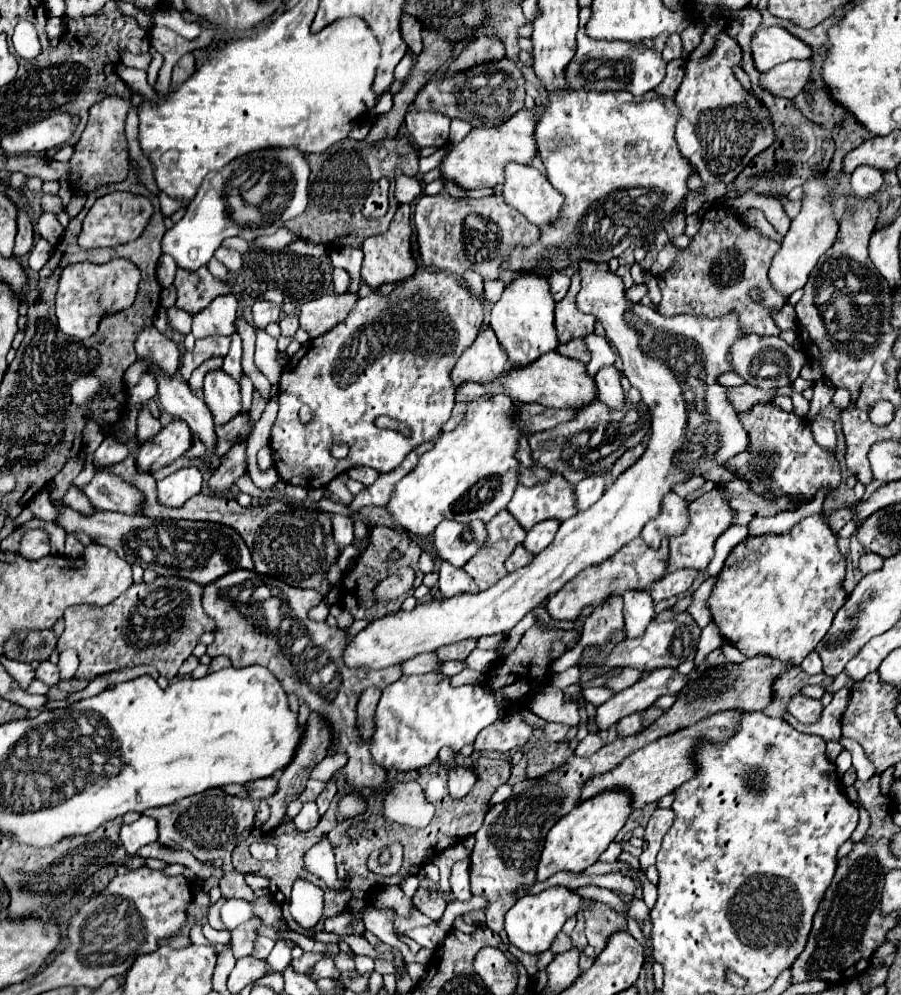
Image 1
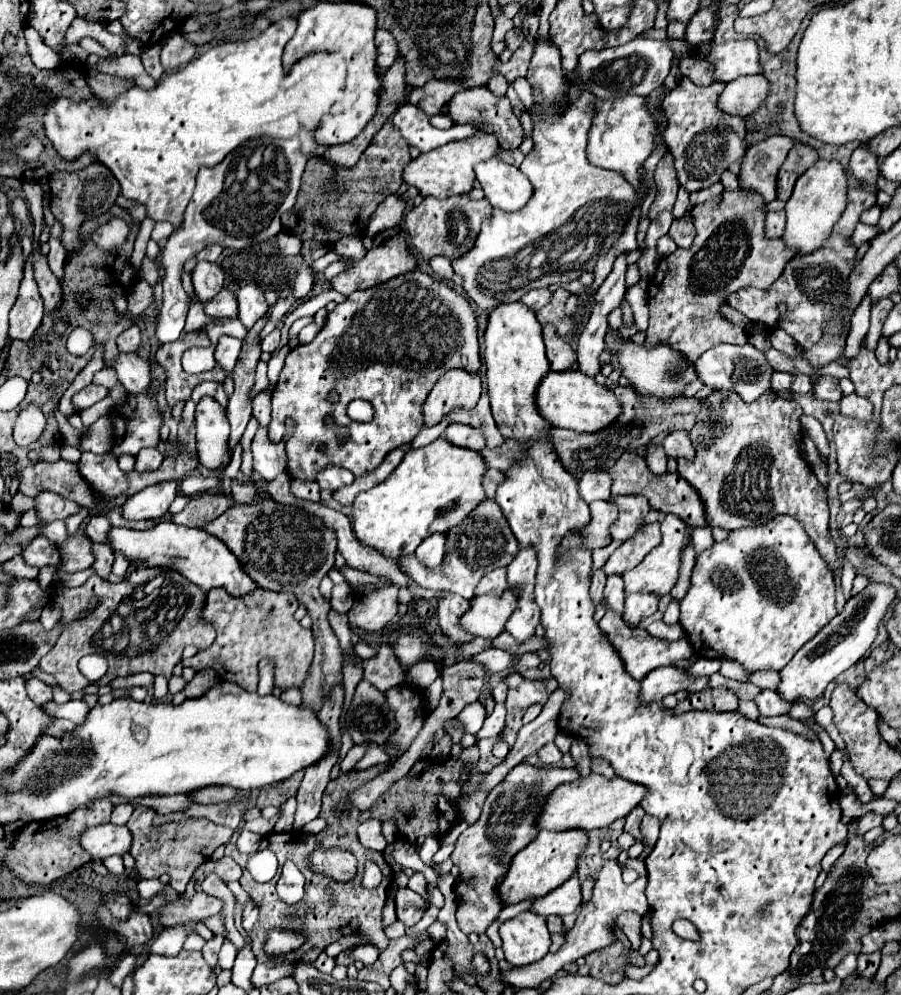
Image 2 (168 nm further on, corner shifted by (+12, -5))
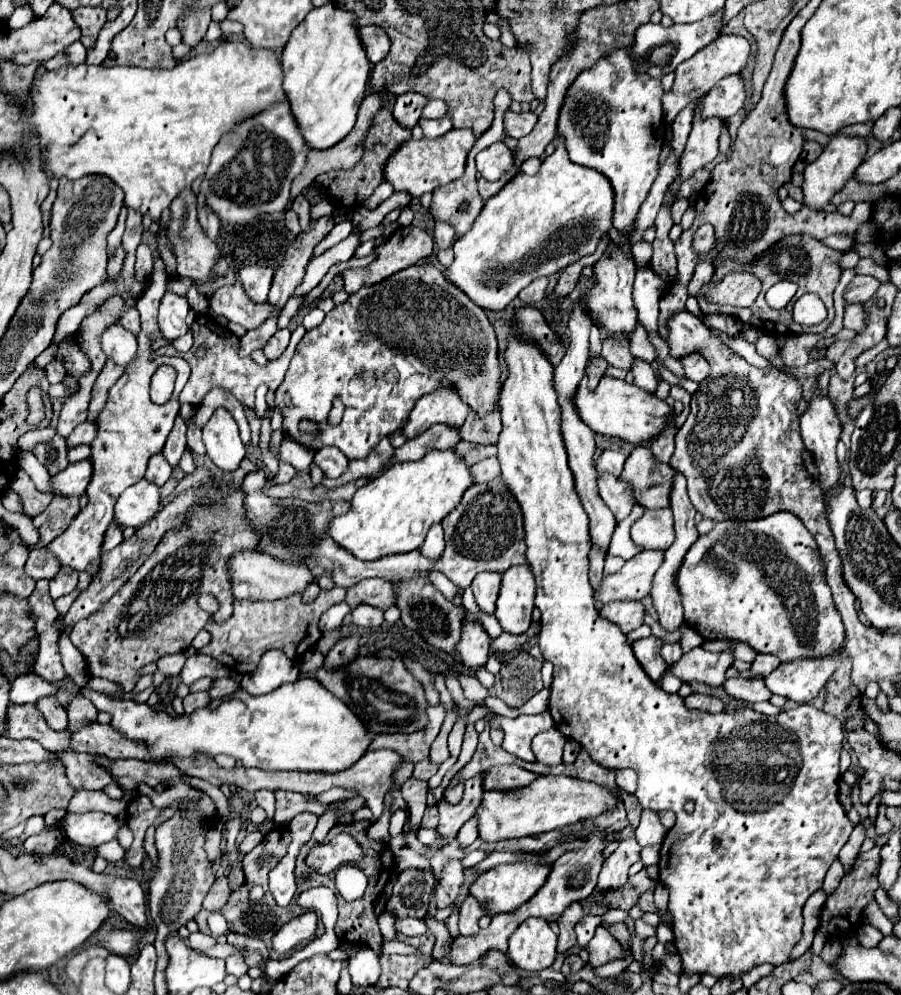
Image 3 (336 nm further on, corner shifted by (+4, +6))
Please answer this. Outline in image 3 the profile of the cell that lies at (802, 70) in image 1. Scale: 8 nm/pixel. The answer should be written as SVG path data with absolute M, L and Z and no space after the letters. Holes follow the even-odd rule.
M741 74L725 76L721 82L717 82L705 98L703 116L717 116L717 118L729 118L737 114L747 98L745 90L745 78Z

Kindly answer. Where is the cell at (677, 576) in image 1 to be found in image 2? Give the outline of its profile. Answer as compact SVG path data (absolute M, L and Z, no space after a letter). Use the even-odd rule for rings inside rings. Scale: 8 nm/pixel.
M631 593L625 597L625 611L621 619L629 627L637 627L637 623L657 611L659 597L655 595L645 595L645 593Z

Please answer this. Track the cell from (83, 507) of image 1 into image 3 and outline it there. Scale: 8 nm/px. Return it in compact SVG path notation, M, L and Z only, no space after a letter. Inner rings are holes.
M111 522L109 528L107 528L107 532L105 532L103 550L109 552L109 550L113 550L115 546L119 546L121 542L123 542L123 530L121 530L121 526L117 526L115 522Z

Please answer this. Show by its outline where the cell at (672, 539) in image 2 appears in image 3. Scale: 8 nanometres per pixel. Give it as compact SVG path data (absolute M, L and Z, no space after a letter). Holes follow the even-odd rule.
M663 550L639 552L625 562L621 572L605 576L601 588L595 592L597 602L607 604L613 600L641 600L651 594L653 578L665 560Z

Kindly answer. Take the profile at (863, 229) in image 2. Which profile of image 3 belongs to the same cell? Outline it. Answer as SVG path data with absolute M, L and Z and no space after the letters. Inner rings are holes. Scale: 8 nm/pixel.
M842 234L830 235L823 239L822 242L832 249L845 252L855 243L855 236Z

